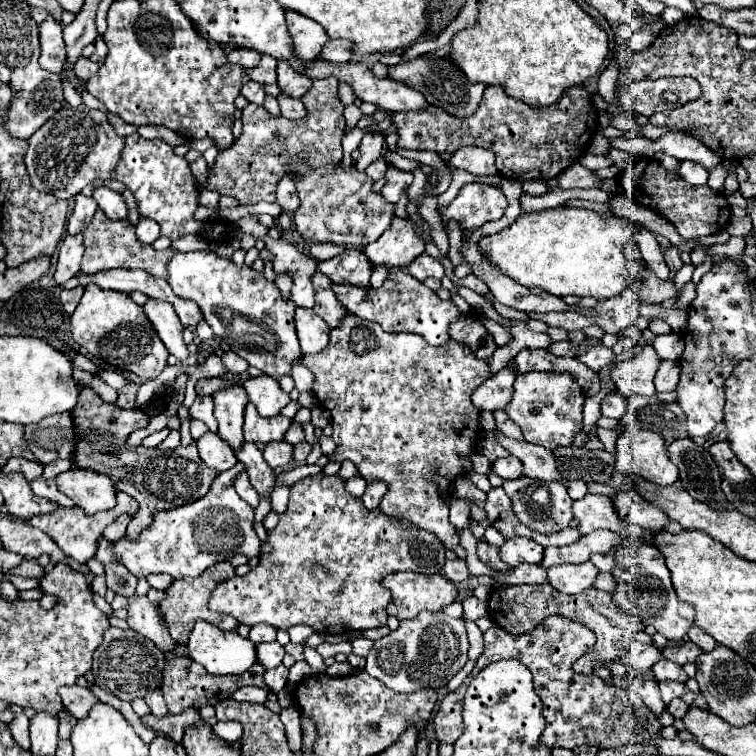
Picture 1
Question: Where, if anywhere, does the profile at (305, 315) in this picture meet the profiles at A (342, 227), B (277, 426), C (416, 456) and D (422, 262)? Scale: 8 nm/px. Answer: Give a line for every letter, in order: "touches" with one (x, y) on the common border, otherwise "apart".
A: apart
B: apart
C: touches (323, 348)
D: apart

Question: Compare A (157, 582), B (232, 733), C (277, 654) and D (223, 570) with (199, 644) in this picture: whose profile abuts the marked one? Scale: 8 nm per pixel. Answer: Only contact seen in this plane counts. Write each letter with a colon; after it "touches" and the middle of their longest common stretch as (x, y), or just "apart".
A: apart
B: apart
C: touches (255, 652)
D: touches (209, 623)

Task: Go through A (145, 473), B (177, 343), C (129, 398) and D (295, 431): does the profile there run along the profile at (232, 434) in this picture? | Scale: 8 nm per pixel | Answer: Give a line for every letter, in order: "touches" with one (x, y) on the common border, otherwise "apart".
A: apart
B: apart
C: apart
D: apart

